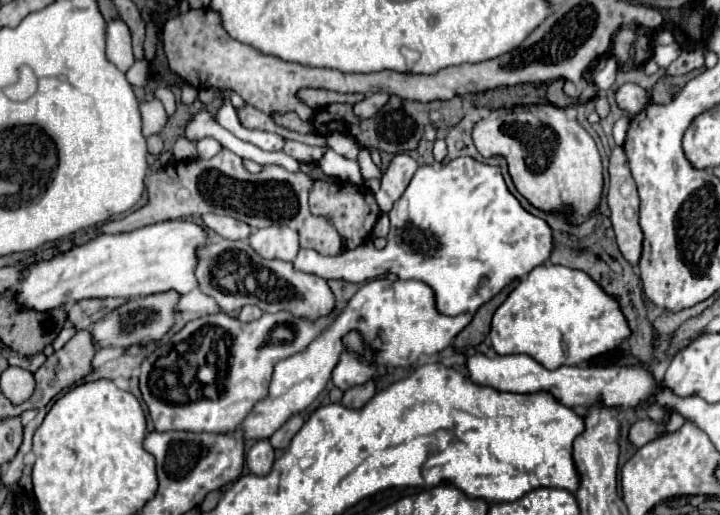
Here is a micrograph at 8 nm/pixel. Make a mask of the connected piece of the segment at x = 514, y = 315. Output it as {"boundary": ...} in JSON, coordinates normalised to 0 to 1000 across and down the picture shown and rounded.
{"boundary":[[[775,513],[744,517],[683,614],[681,660],[692,687],[731,687],[753,711],[800,711],[850,680],[875,652],[858,586],[814,528]]]}

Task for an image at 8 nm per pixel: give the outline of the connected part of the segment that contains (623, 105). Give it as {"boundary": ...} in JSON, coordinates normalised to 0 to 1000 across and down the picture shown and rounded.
{"boundary":[[[867,163],[856,179],[856,202],[867,221],[883,225],[900,202],[897,175],[886,163]]]}

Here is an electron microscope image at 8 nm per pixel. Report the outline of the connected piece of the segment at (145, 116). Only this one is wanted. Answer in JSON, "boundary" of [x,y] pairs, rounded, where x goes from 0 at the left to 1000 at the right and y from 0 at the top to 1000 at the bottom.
{"boundary":[[[214,194],[214,206],[194,206],[194,221],[197,221],[197,241],[200,241],[197,256],[203,268],[211,260],[222,260],[233,237],[233,221],[222,194]]]}

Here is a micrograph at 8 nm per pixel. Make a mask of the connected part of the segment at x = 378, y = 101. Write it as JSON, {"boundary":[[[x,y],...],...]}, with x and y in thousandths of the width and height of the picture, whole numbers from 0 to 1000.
{"boundary":[[[525,179],[525,183],[514,183],[514,186],[508,186],[503,198],[497,198],[497,202],[492,202],[492,221],[494,225],[500,225],[500,229],[514,229],[514,225],[519,225],[536,198],[539,198],[539,183],[531,183],[531,179]]]}

